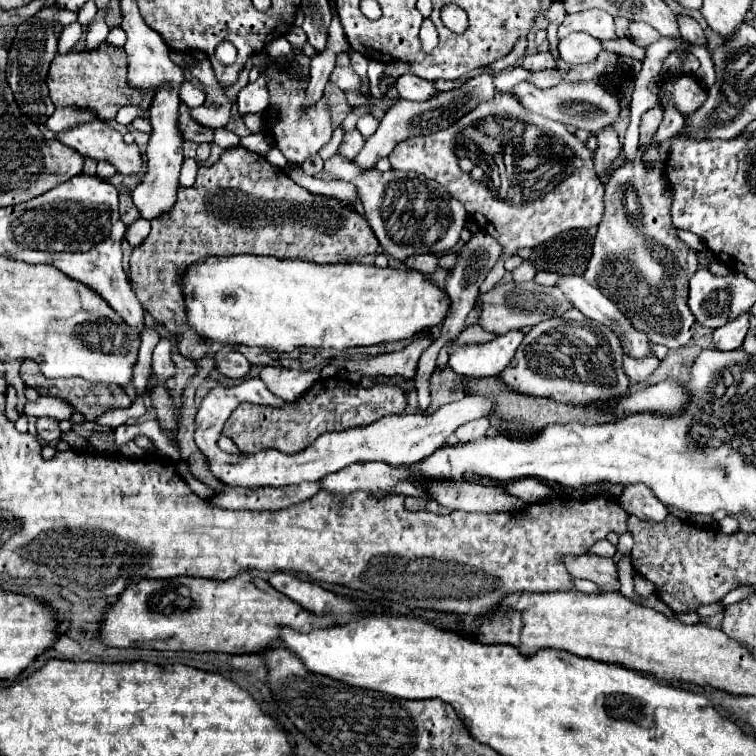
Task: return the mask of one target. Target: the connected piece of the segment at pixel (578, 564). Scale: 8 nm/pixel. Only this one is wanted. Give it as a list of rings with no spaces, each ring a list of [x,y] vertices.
[[[567,555],[563,563],[573,577],[589,579],[603,589],[611,589],[617,577],[617,567],[613,559],[605,559],[597,555],[579,555],[579,557]]]

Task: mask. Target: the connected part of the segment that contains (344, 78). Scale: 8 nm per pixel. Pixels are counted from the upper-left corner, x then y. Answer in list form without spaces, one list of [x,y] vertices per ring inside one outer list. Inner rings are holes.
[[[335,65],[335,69],[329,75],[329,81],[335,83],[341,91],[345,91],[345,89],[357,89],[359,91],[359,77],[353,73],[351,65],[347,65],[347,67]]]

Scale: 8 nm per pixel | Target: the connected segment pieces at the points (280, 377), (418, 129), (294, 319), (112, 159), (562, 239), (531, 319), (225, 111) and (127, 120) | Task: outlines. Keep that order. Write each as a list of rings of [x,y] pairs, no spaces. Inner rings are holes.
[[[283,367],[261,369],[261,381],[267,385],[267,389],[273,395],[285,399],[287,403],[299,399],[319,379],[321,375],[317,371],[297,371],[297,369],[283,369]]]
[[[481,73],[473,79],[469,79],[463,87],[459,89],[453,89],[453,91],[447,91],[443,95],[439,95],[439,99],[429,99],[429,101],[423,101],[423,103],[411,103],[407,99],[399,99],[395,105],[391,105],[385,113],[385,117],[381,119],[381,125],[379,129],[375,131],[375,135],[371,135],[363,149],[359,151],[359,155],[355,157],[355,165],[361,169],[361,171],[367,171],[367,169],[373,169],[377,165],[377,161],[381,157],[387,157],[393,147],[405,139],[409,139],[411,135],[429,135],[429,133],[435,133],[439,129],[447,129],[451,127],[457,119],[461,119],[465,113],[469,113],[479,101],[487,101],[491,99],[491,95],[495,93],[495,87],[493,87],[493,77],[489,77],[487,73]]]
[[[255,255],[207,257],[195,263],[183,277],[183,293],[189,309],[189,323],[201,337],[229,345],[273,349],[279,353],[289,353],[297,347],[343,351],[361,345],[411,339],[415,333],[441,325],[451,307],[449,295],[419,271],[379,269],[363,263],[315,265],[309,261]]]
[[[99,119],[79,123],[63,133],[57,133],[55,139],[73,147],[83,157],[111,163],[123,175],[137,173],[143,165],[137,145],[127,145],[119,131]]]
[[[585,229],[565,231],[533,249],[529,261],[537,271],[583,275],[591,257],[593,237]]]
[[[535,281],[497,285],[479,299],[481,299],[481,327],[493,331],[495,335],[503,335],[513,329],[531,329],[537,323],[547,321],[551,317],[563,317],[563,313],[573,307],[559,287],[545,287]]]
[[[203,77],[201,83],[207,89],[207,99],[201,107],[191,109],[191,119],[197,121],[203,127],[209,129],[217,129],[217,127],[225,127],[229,117],[231,117],[231,97],[239,93],[239,89],[231,87],[231,93],[225,95],[223,93],[223,85],[213,79],[213,77]]]
[[[126,105],[120,108],[117,113],[116,121],[122,125],[129,125],[138,117],[149,118],[149,111],[141,110],[136,106]]]

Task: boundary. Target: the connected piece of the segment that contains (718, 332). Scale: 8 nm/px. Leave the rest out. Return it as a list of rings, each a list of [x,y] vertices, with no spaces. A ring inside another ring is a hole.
[[[741,315],[739,319],[733,319],[731,323],[715,329],[713,331],[715,349],[719,349],[719,351],[739,349],[747,335],[747,327],[749,327],[749,315]]]

